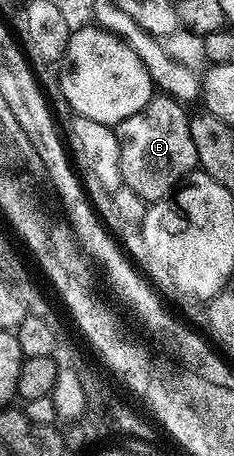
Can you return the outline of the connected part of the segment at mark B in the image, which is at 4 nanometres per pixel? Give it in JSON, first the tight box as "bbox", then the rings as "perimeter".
{"bbox":[114,96,198,204],"perimeter":[[[153,96],[151,100],[146,104],[146,108],[142,108],[142,112],[134,112],[134,116],[130,116],[126,120],[122,120],[118,125],[114,128],[116,132],[116,138],[120,141],[120,180],[121,183],[125,186],[129,186],[132,191],[139,196],[145,204],[151,204],[153,202],[157,202],[158,200],[162,200],[163,198],[168,197],[169,194],[172,193],[173,190],[176,189],[177,186],[183,183],[184,178],[193,173],[197,169],[198,163],[196,160],[196,149],[194,148],[194,140],[190,136],[190,124],[188,123],[188,119],[190,117],[189,111],[184,111],[185,107],[181,105],[177,99],[171,96]]]}

